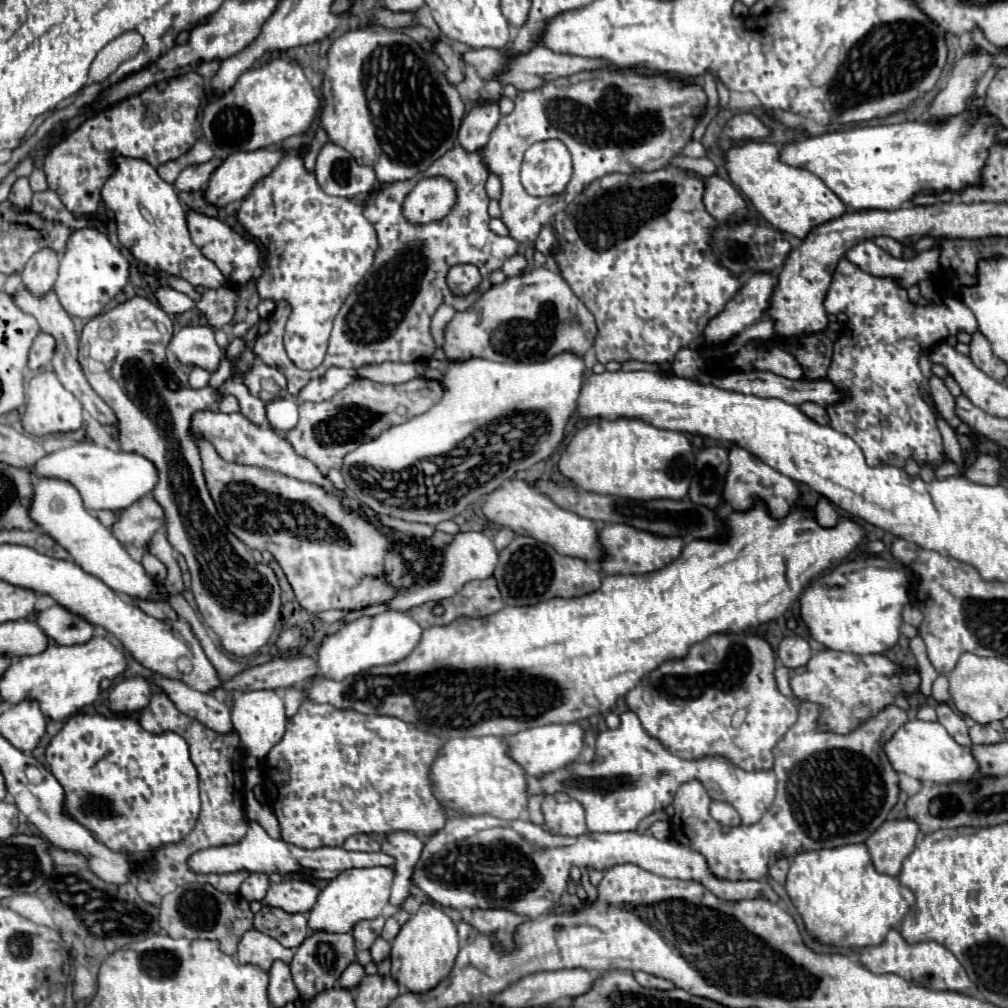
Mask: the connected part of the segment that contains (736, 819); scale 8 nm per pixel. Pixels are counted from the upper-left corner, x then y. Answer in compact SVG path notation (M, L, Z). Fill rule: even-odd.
M712 801L710 805L710 815L722 823L722 825L732 825L736 827L740 823L740 815L736 813L736 809L730 803L722 803L722 801Z

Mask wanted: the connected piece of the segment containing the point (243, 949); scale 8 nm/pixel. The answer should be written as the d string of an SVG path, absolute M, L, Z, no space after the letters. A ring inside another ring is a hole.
M248 929L244 937L240 939L236 957L240 963L250 963L250 965L260 967L262 971L268 971L276 959L290 963L294 957L294 949L282 947L276 939L272 939L270 935L262 931Z

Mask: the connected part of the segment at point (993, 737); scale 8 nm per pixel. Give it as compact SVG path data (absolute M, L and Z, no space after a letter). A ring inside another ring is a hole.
M972 723L970 725L970 739L972 743L1000 743L1000 731L992 725L980 725L980 723Z

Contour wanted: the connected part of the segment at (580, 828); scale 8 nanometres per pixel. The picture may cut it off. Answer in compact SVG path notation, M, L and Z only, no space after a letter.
M566 793L546 795L542 801L542 815L546 827L556 835L576 837L584 833L584 809Z

